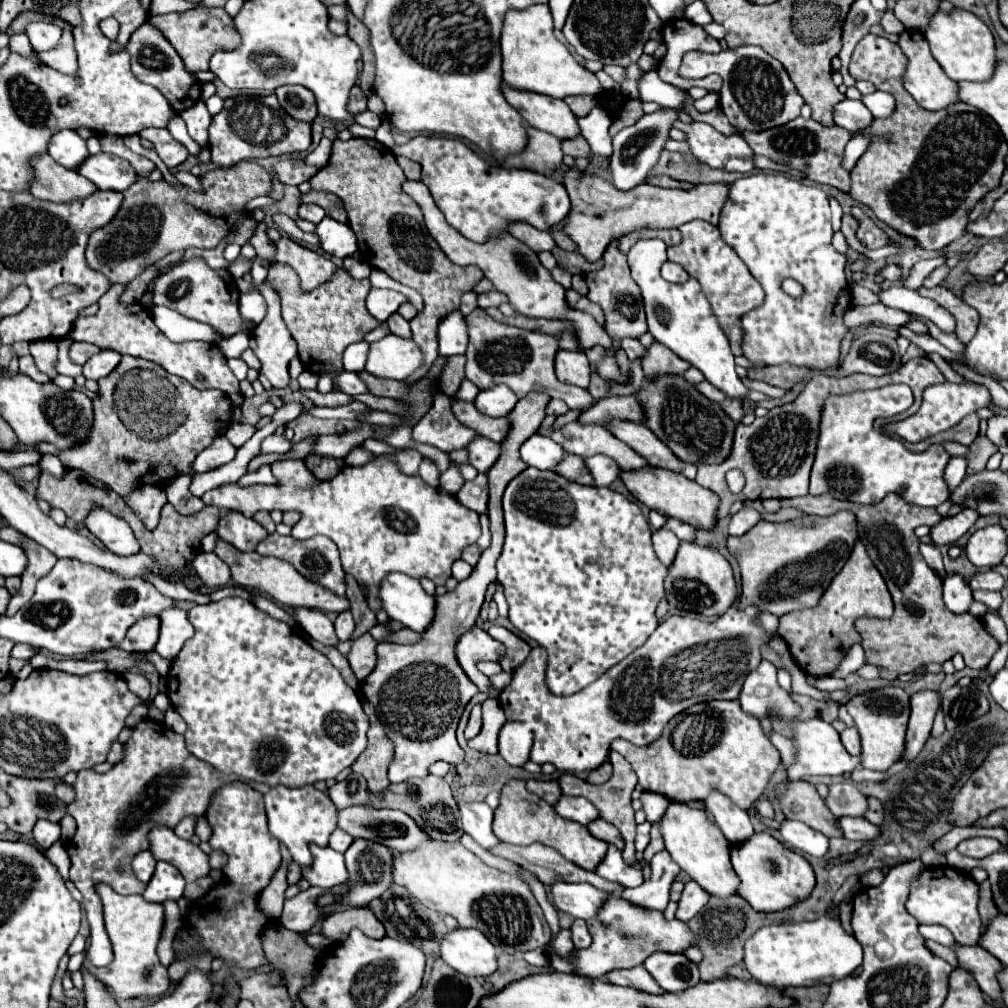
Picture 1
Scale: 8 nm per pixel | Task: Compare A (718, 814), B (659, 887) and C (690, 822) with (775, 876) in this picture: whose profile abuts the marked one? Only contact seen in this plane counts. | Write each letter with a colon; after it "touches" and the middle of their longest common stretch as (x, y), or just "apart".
A: touches (742, 841)
B: apart
C: touches (734, 869)

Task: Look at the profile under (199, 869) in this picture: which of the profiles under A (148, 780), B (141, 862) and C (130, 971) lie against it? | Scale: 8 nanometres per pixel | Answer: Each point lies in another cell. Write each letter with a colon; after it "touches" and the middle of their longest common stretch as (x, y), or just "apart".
A: touches (152, 827)
B: touches (152, 855)
C: apart

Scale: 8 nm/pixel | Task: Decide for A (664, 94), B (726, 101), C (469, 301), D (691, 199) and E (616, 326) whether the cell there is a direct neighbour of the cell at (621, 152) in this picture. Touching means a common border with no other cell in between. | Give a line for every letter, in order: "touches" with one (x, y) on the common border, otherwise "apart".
A: touches (672, 107)
B: apart
C: apart
D: touches (627, 190)
E: apart

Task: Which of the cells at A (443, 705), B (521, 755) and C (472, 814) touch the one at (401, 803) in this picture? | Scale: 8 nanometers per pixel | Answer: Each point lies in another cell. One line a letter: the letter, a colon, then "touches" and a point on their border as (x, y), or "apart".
A: touches (409, 778)
B: apart
C: touches (460, 817)

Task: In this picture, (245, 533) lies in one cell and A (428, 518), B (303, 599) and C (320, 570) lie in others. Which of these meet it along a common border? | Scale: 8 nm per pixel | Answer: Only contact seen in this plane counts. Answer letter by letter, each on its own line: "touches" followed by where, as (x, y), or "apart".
A: touches (237, 511)
B: touches (234, 546)
C: touches (260, 541)

